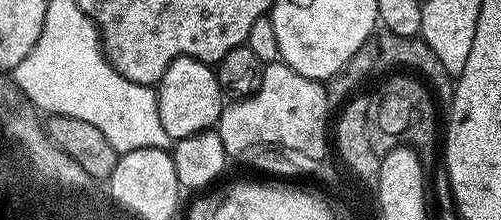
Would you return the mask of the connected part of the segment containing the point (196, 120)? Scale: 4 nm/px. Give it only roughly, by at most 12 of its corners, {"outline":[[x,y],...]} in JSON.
{"outline":[[179,56],[155,97],[171,142],[214,129],[225,107],[215,68]]}

